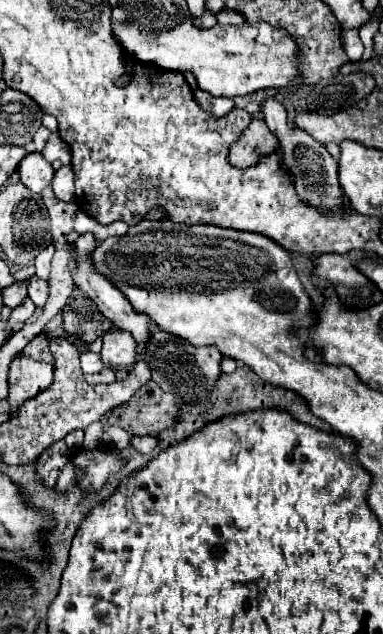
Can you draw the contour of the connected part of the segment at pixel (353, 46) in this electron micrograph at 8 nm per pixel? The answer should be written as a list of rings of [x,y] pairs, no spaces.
[[[343,30],[341,42],[343,42],[343,48],[345,48],[347,56],[351,58],[351,62],[357,62],[363,56],[363,44],[361,44],[357,30]]]

